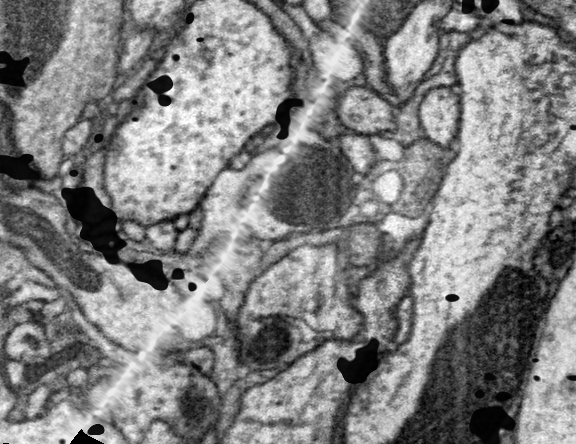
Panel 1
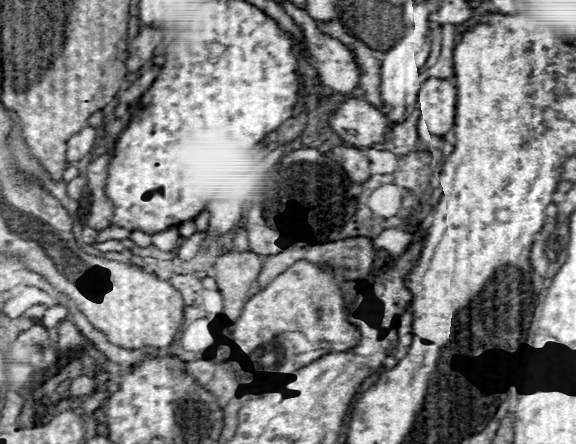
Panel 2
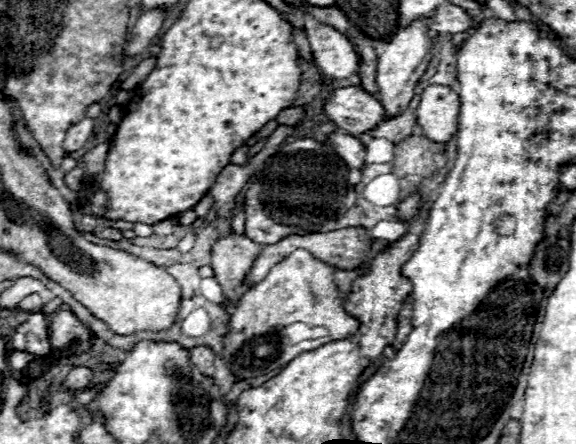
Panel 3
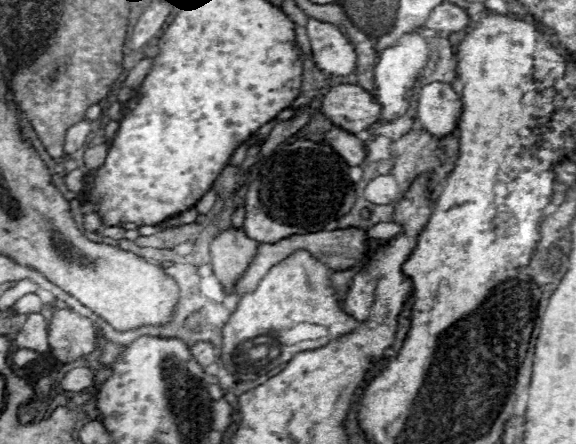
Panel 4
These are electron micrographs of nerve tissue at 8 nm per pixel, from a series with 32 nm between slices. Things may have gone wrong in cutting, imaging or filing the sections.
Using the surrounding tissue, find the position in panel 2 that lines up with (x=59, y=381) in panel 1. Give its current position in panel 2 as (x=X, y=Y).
(x=63, y=387)

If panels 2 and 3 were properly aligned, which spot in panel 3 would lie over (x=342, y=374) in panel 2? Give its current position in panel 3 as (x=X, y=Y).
(x=341, y=364)

